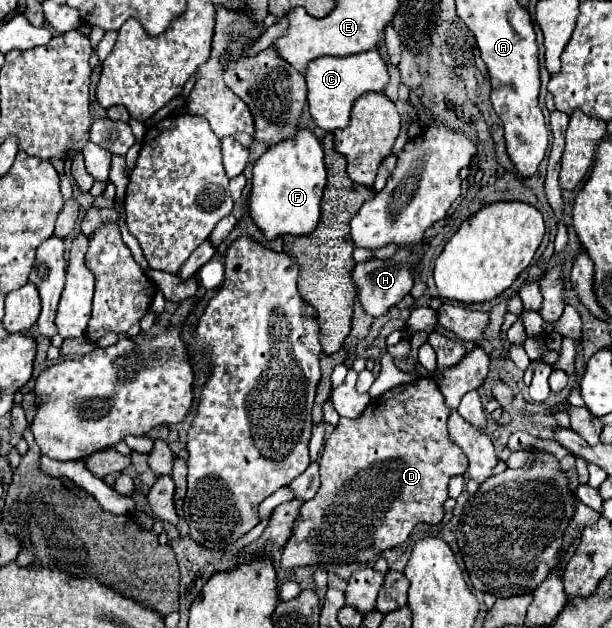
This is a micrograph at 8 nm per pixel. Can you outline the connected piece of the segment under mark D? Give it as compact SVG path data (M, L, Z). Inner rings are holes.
M417 378L411 384L397 386L371 400L365 412L355 418L341 418L321 452L321 488L313 500L303 502L295 518L291 538L281 556L281 568L299 566L333 566L333 564L367 564L381 556L383 550L395 548L407 540L415 524L439 524L443 504L449 498L447 484L455 474L465 474L467 458L455 446L447 432L449 408L433 378Z

